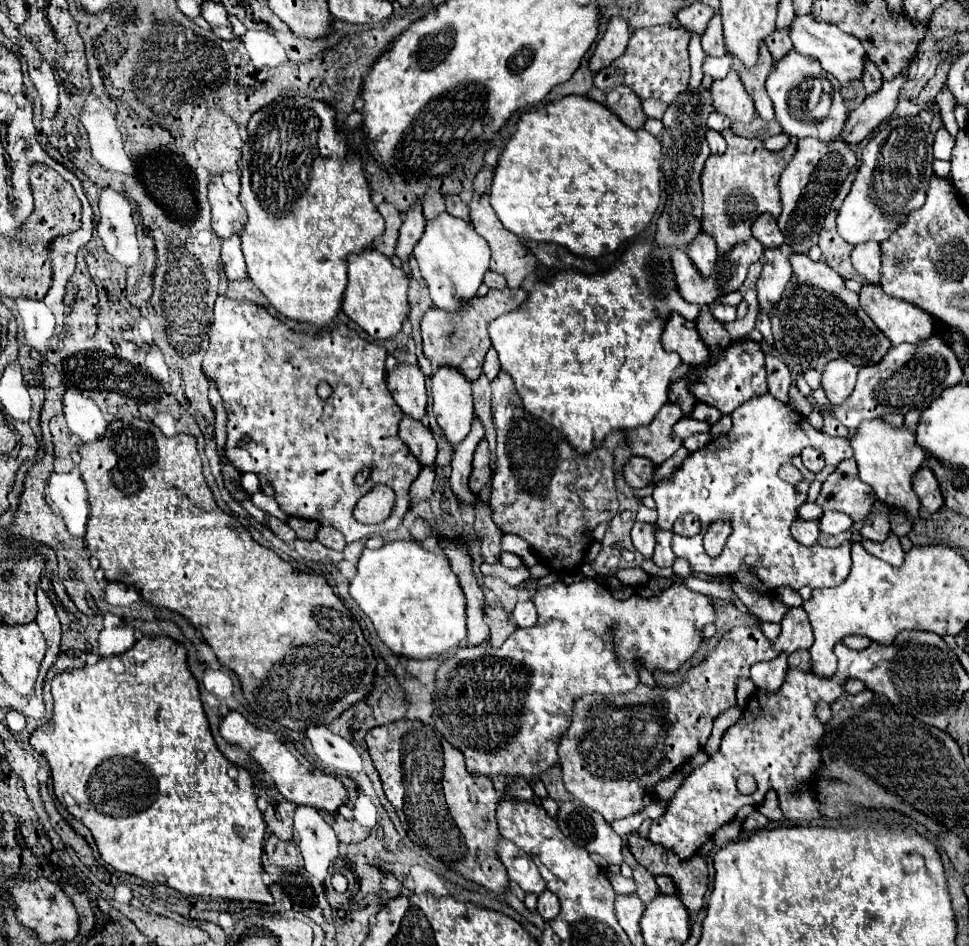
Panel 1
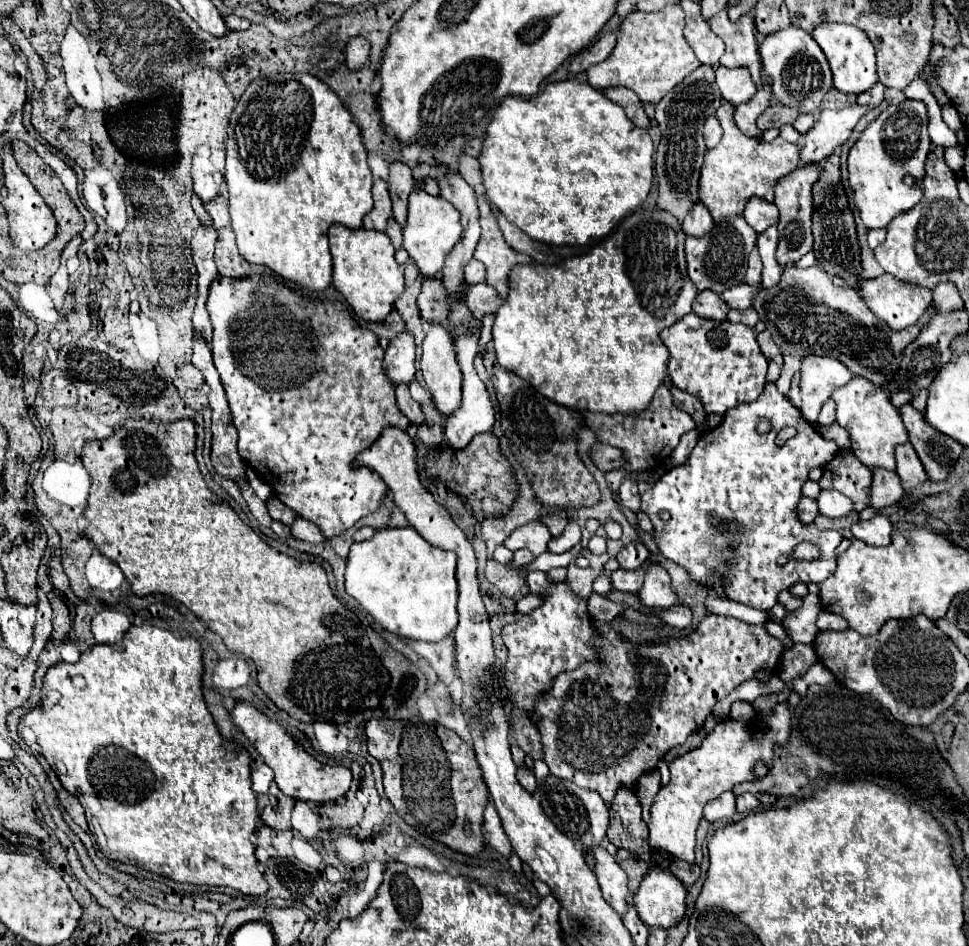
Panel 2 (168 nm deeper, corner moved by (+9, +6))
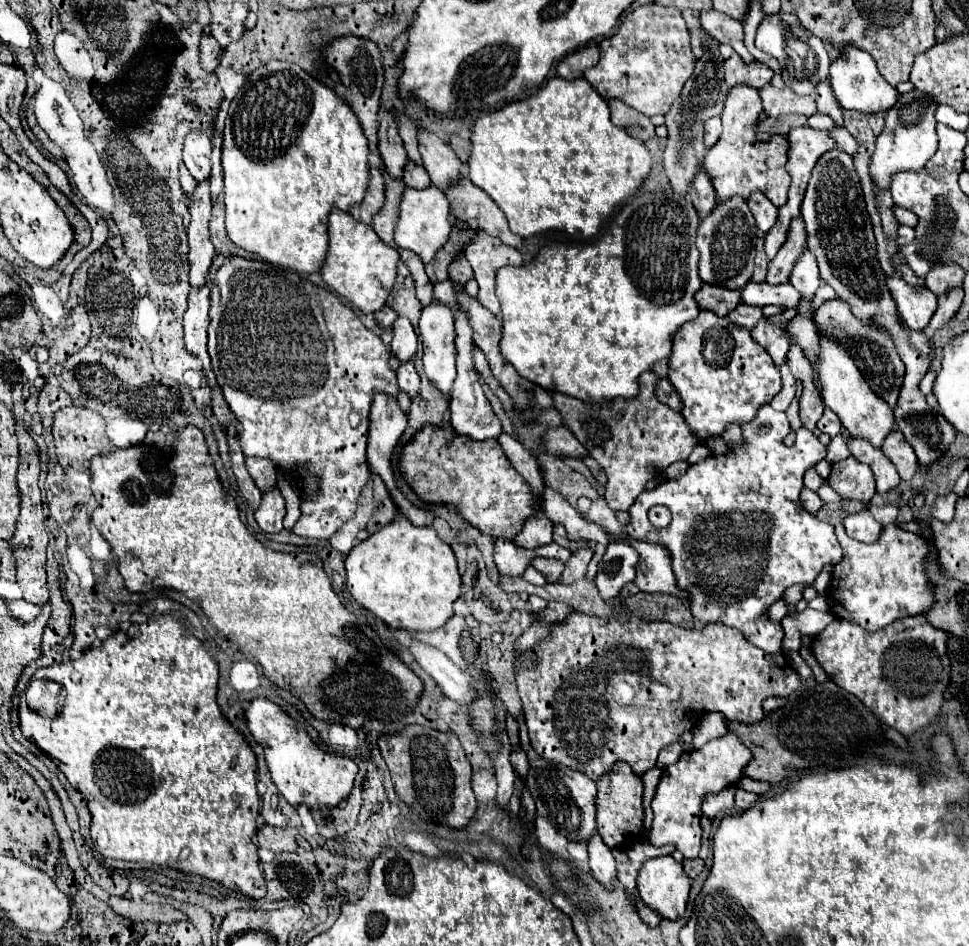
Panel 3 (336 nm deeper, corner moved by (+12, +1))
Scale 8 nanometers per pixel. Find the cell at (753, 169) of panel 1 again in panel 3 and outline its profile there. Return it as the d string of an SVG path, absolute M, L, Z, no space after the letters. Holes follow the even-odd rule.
M736 86L730 90L724 112L722 112L722 126L724 132L720 140L708 150L704 156L704 172L710 176L710 182L716 190L716 202L722 204L732 196L740 196L744 200L750 198L752 192L762 192L766 198L776 206L784 206L790 188L790 174L786 172L786 152L788 140L786 138L772 138L770 142L760 142L754 134L754 124L758 114L762 112L758 90L750 86Z

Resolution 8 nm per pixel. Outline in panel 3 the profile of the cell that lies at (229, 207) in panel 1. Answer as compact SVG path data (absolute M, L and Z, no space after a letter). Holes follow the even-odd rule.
M190 132L184 140L184 164L196 182L206 182L210 174L212 142L204 132Z

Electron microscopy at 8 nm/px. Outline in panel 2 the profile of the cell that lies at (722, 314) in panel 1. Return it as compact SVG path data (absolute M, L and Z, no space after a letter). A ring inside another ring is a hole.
M739 283L731 289L727 289L725 293L721 293L721 297L729 303L729 307L737 307L737 309L747 309L751 307L751 303L755 301L755 297L761 293L761 285L747 285L747 283Z

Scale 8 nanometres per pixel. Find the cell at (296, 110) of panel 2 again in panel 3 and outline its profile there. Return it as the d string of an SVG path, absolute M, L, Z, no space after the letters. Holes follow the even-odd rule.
M272 60L266 66L254 70L244 86L238 90L238 94L234 96L234 100L230 102L230 110L226 116L226 128L223 132L222 142L222 172L224 182L223 202L226 204L226 232L230 236L230 240L244 248L246 252L252 252L260 262L268 262L276 268L284 268L284 270L292 270L300 276L308 276L314 272L320 272L326 260L326 246L328 246L328 236L326 236L326 224L328 224L328 214L338 208L342 212L348 212L352 206L360 204L366 196L368 190L368 142L364 138L362 126L356 118L356 114L334 94L332 88L324 86L322 82L318 82L316 78L312 78L308 72L304 72L300 66L290 64L290 62L282 62L282 60Z

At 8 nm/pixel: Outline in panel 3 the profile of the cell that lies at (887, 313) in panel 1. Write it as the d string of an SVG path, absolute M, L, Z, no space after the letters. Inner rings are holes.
M888 278L888 290L898 310L898 318L912 330L922 330L936 310L936 294L924 286L912 286L902 278Z

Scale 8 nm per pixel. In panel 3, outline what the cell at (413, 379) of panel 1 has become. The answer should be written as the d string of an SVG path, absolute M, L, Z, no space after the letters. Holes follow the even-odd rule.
M398 318L394 322L394 338L392 338L392 344L390 344L392 354L398 358L400 364L406 364L414 358L416 346L418 346L416 332L414 332L410 320L408 318Z

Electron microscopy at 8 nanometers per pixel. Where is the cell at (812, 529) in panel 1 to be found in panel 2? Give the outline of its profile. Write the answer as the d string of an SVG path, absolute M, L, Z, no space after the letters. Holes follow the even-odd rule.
M801 497L799 507L797 507L797 513L799 513L799 519L801 519L805 525L813 523L813 519L815 519L817 513L819 513L817 501L815 501L815 499L809 499L809 497Z

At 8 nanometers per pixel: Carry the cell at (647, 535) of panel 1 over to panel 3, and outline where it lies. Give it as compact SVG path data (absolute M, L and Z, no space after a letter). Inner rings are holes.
M624 542L608 544L596 574L596 586L606 600L618 596L622 586L634 580L638 558L640 558L638 552L630 544Z

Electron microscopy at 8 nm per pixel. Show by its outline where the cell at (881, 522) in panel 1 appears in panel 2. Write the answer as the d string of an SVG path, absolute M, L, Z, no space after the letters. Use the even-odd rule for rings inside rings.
M873 469L873 493L871 493L871 507L881 509L893 505L903 497L903 487L897 473L889 469Z

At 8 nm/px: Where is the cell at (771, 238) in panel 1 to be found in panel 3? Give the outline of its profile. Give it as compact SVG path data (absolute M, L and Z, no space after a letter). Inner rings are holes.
M756 192L748 198L748 206L750 206L750 212L756 220L756 226L762 230L762 232L768 232L776 218L778 218L778 208L762 194L762 192Z

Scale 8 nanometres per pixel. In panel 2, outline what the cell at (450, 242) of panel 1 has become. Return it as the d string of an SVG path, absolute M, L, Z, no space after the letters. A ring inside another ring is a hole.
M415 189L409 197L407 223L403 227L403 247L407 249L411 259L415 259L419 271L427 277L433 277L437 271L441 271L447 253L453 249L459 237L461 237L459 211L447 199L433 197L423 189Z

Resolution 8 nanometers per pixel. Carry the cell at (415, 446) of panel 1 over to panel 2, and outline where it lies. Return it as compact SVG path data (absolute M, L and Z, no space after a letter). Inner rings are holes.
M399 385L395 391L397 391L399 409L409 417L409 421L421 425L421 423L423 423L423 413L421 413L419 403L409 395L409 387L407 387L407 385Z

